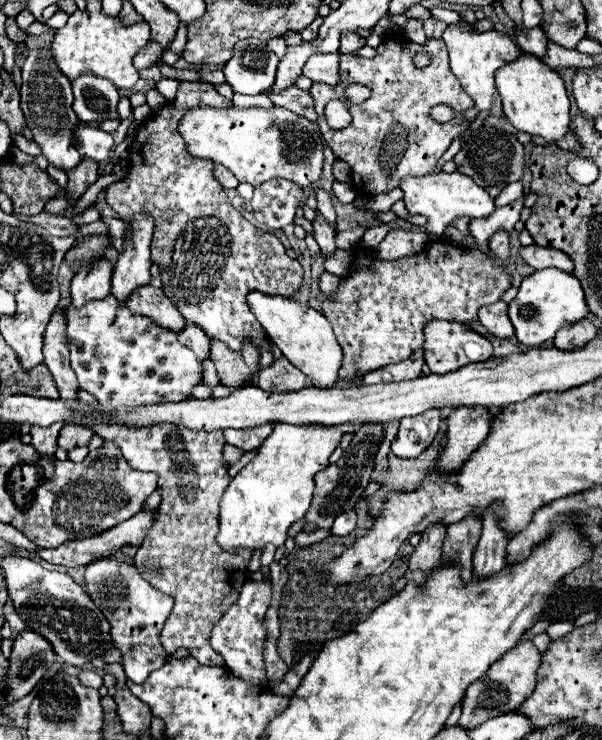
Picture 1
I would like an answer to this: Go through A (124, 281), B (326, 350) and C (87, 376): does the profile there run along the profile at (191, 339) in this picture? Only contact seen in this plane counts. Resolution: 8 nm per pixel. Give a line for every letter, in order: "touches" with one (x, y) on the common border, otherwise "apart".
A: apart
B: apart
C: touches (189, 349)

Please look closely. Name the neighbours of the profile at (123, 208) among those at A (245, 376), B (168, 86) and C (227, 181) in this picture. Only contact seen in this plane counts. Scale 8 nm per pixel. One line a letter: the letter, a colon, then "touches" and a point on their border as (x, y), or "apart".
A: touches (235, 351)
B: touches (176, 93)
C: touches (216, 179)

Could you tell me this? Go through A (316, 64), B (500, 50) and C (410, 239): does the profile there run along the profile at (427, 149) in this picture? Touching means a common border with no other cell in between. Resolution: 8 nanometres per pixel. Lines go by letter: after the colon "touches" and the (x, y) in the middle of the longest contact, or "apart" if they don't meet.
A: touches (340, 77)
B: touches (455, 75)
C: apart

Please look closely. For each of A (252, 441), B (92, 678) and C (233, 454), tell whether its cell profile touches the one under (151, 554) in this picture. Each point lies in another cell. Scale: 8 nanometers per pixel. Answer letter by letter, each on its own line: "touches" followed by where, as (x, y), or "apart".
A: touches (224, 436)
B: apart
C: touches (222, 455)

